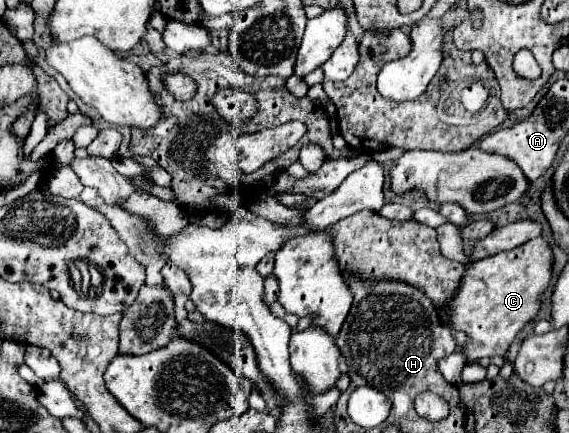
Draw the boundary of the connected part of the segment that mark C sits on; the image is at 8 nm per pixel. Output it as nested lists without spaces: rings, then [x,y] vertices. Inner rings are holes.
[[[538,237],[516,249],[474,261],[466,269],[462,285],[450,303],[450,309],[446,309],[446,323],[468,333],[470,341],[464,349],[468,361],[506,355],[518,331],[538,315],[542,293],[552,281],[552,265],[552,249],[542,237]]]

